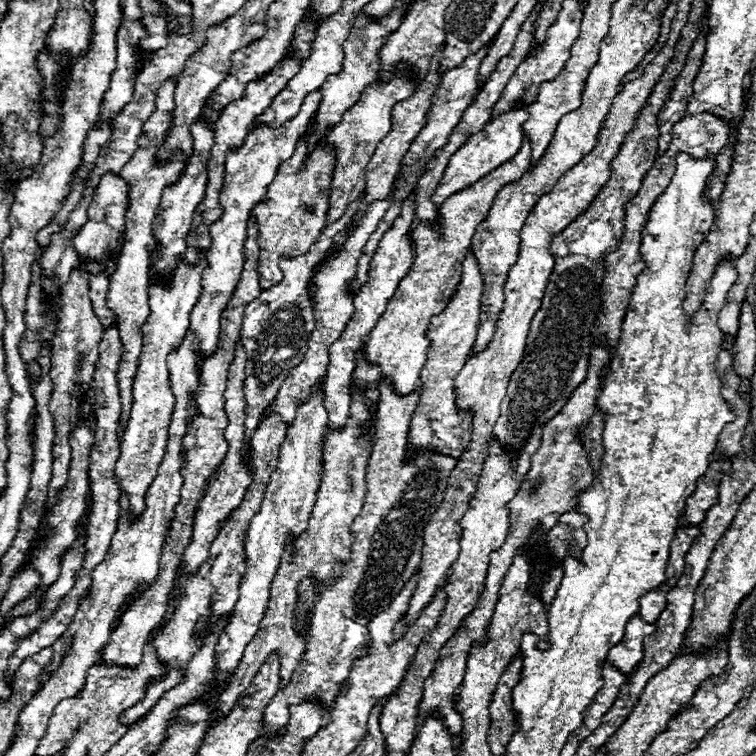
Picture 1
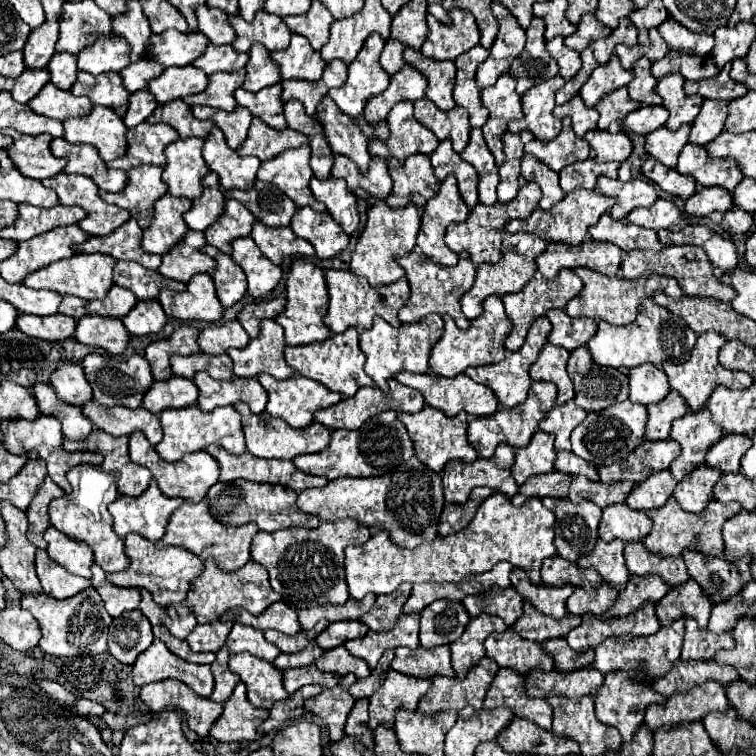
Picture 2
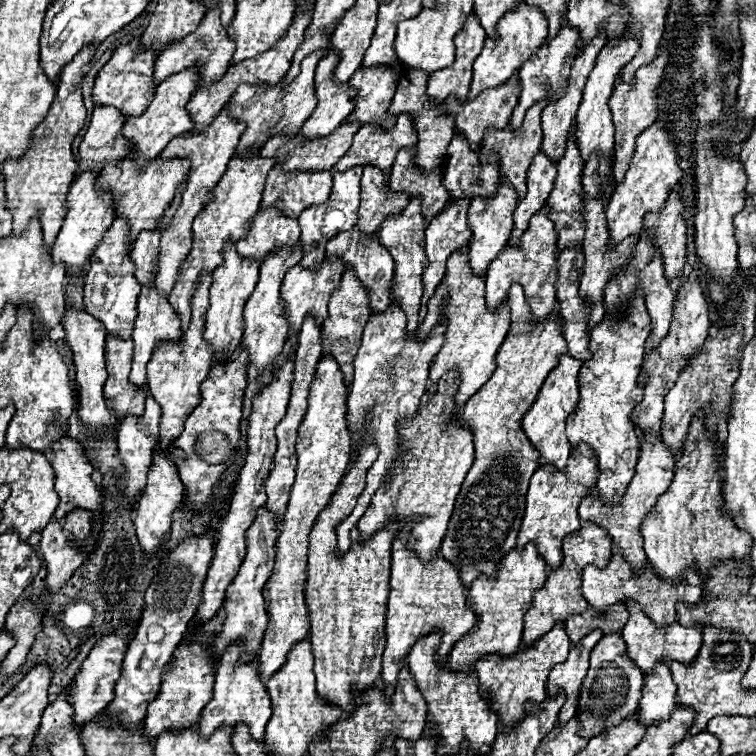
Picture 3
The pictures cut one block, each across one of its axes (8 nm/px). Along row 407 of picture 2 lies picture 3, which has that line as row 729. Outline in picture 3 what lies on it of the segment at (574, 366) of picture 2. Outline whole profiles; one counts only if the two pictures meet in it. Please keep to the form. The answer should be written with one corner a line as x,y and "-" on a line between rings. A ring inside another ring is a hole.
618,632
602,636
602,640
592,648
590,652
590,670
582,682
580,696
578,696
578,720
580,720
580,730
578,736
584,736
586,740
594,736
602,736
608,732
608,728
618,726
622,720
626,720
630,714
636,712
638,700
640,700
640,690
644,686
644,676
632,664
632,660
626,654
626,644
620,638

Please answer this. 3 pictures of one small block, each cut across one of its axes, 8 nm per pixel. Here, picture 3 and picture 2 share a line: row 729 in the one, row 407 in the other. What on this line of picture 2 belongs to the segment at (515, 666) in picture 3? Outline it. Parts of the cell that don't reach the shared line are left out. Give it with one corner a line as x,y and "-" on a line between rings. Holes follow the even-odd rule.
542,316
542,318
538,318
538,320
536,320
536,324
532,324
532,326
530,326
528,336
526,336
526,344
522,346
522,350
518,350
518,352
508,352
508,354
506,354
506,358
504,358
500,364
468,368
468,370
466,370
466,374
468,374
472,380
476,380
476,382
482,382
482,384
490,386
490,388
492,388
492,392
496,394
496,398
498,398
500,406
504,406
504,408
512,408
512,406
516,406
516,404
522,404
522,402
528,398
530,384
532,384
532,378
530,378
528,370
530,370
532,362
536,362
536,360
538,360
540,350
542,350
542,348
544,348
544,344
548,342
548,340
546,340
546,338
548,338
548,334
550,334
550,320
548,320
546,316

